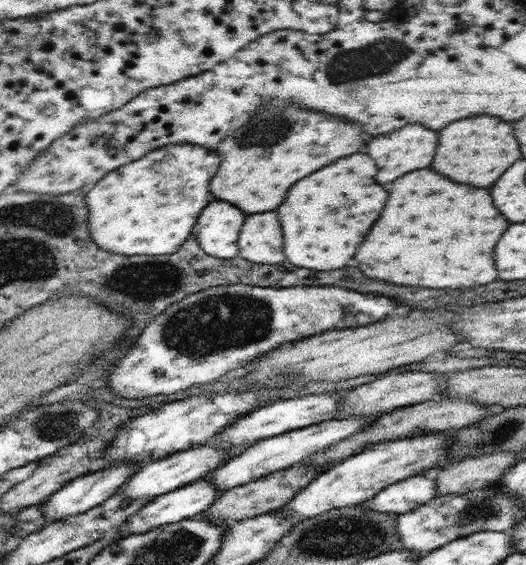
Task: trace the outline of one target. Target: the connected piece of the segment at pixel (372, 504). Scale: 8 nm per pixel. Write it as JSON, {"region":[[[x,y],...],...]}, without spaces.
{"region":[[[433,475],[409,477],[399,483],[385,486],[363,504],[366,509],[398,516],[433,499],[436,486],[437,479]]]}

